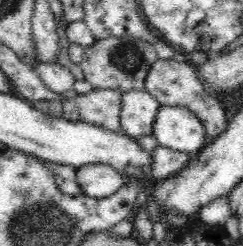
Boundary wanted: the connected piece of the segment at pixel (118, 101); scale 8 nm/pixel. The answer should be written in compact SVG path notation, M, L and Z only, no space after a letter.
M95 89L87 95L77 95L77 105L81 111L81 121L103 127L111 133L127 135L121 127L123 93L119 89Z

